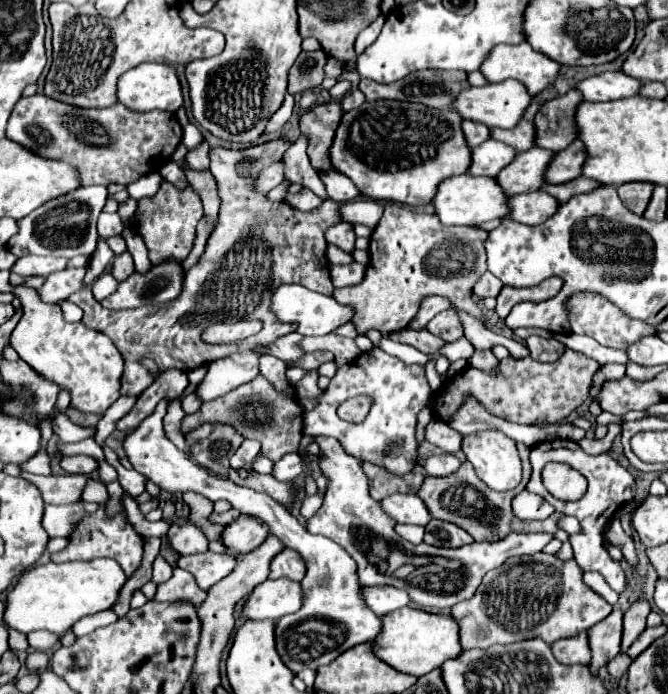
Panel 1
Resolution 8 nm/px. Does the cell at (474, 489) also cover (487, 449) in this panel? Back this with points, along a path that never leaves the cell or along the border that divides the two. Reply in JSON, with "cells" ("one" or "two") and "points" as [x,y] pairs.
{"cells":"two","points":[[467,461],[473,465],[477,477],[480,477],[487,487],[500,492],[510,491],[517,487],[522,479],[522,458],[519,452],[519,443]]}

